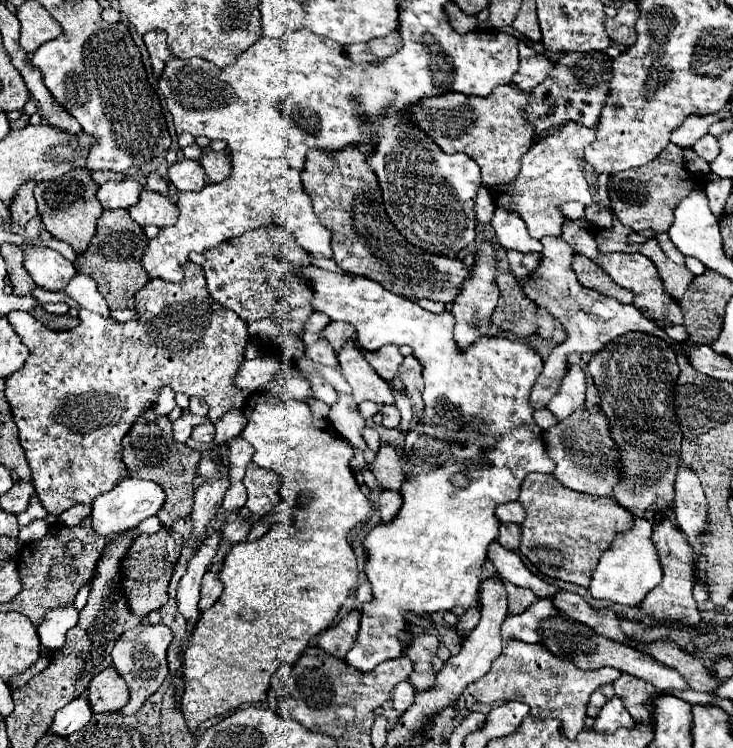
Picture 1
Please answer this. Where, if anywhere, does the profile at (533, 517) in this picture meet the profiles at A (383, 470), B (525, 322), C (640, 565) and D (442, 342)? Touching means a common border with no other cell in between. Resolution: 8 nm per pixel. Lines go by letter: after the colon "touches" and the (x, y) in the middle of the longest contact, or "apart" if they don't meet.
A: apart
B: apart
C: touches (608, 548)
D: touches (528, 474)

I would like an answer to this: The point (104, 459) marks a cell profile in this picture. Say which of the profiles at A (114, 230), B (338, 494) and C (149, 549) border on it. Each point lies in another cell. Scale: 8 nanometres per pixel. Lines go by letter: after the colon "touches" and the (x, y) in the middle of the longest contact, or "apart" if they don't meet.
A: touches (137, 293)
B: touches (245, 401)
C: apart

